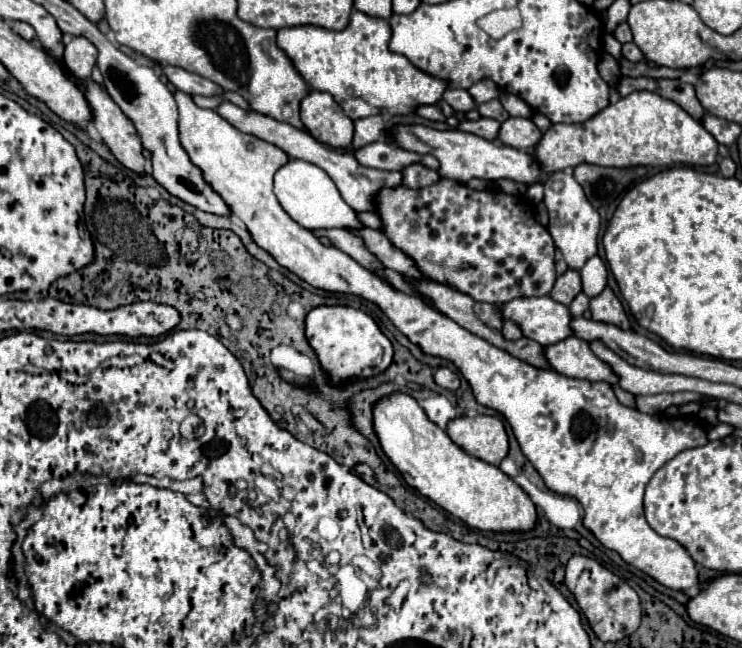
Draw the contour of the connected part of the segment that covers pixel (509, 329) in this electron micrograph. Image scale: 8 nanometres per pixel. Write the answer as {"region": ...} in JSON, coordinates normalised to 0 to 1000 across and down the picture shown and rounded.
{"region":[[[681,494],[681,500],[678,500],[678,519],[683,525],[697,525],[697,522],[705,519],[705,512],[702,512],[702,506],[691,494]]]}

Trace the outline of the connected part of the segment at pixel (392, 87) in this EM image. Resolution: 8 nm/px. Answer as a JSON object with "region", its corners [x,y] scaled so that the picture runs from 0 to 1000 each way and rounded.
{"region":[[[476,15],[470,40],[460,49],[430,43],[430,40],[379,43],[373,49],[373,68],[395,93],[395,99],[403,108],[403,114],[408,117],[408,123],[425,139],[443,142],[473,185],[503,179],[503,176],[530,176],[530,179],[532,176],[557,176],[565,164],[586,164],[589,157],[597,154],[597,142],[602,139],[605,127],[567,111],[546,86],[527,80],[524,59],[527,59],[527,40],[522,37],[522,31],[495,25],[484,15]]]}

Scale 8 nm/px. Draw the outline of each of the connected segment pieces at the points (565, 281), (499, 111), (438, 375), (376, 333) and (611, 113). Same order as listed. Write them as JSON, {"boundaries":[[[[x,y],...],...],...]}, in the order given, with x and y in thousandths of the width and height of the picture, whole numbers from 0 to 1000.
{"boundaries":[[[[764,417],[761,423],[756,423],[743,448],[743,460],[756,466],[756,469],[770,469],[770,463],[783,451],[783,423],[780,417]]],[[[659,154],[659,157],[654,157],[654,160],[646,160],[643,170],[646,170],[648,179],[654,179],[654,182],[667,182],[667,185],[673,185],[673,188],[681,188],[681,185],[686,182],[686,176],[681,173],[681,167],[675,164],[673,154]]],[[[589,568],[586,571],[586,590],[592,593],[592,596],[597,596],[597,599],[602,599],[602,602],[616,602],[619,599],[619,593],[621,593],[621,586],[619,586],[619,580],[611,574],[611,571],[605,571],[605,568]]],[[[427,472],[414,485],[414,525],[449,593],[470,583],[500,583],[530,556],[530,534],[508,497],[489,478],[473,472]]],[[[850,142],[842,151],[821,160],[815,170],[805,173],[799,182],[783,191],[745,191],[721,225],[721,244],[732,256],[735,265],[751,265],[767,256],[780,256],[786,250],[805,256],[904,256],[904,253],[929,253],[929,256],[958,256],[966,247],[966,216],[947,198],[945,188],[931,182],[918,164],[891,151],[885,142]]]]}

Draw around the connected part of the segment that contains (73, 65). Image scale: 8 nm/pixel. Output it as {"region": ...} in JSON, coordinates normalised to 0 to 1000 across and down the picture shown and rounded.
{"region":[[[101,56],[88,71],[88,99],[104,120],[120,120],[131,96],[131,74],[109,56]]]}

